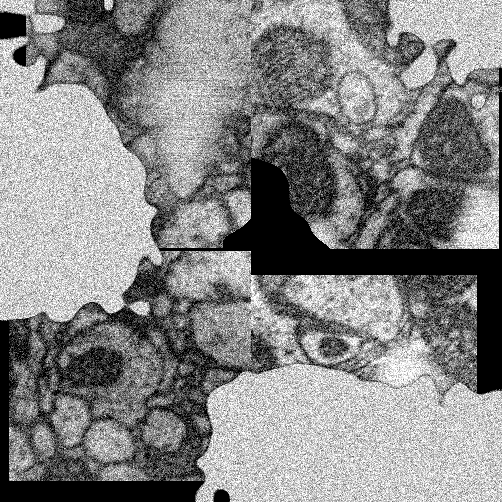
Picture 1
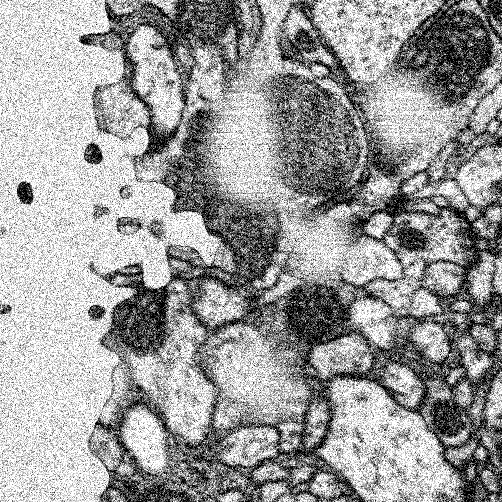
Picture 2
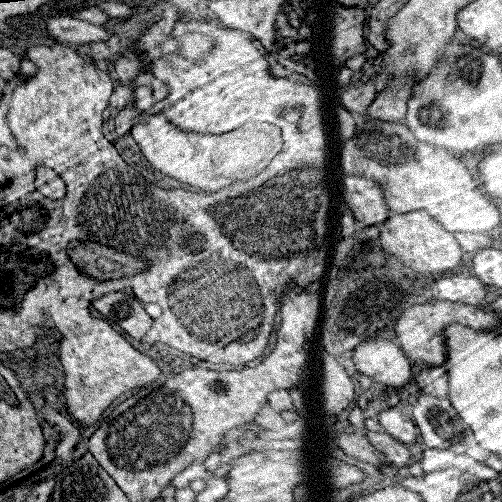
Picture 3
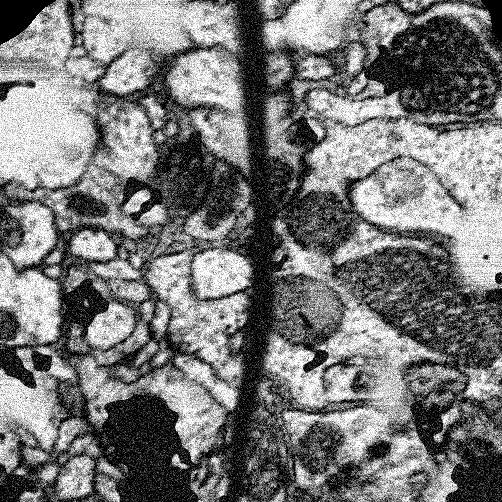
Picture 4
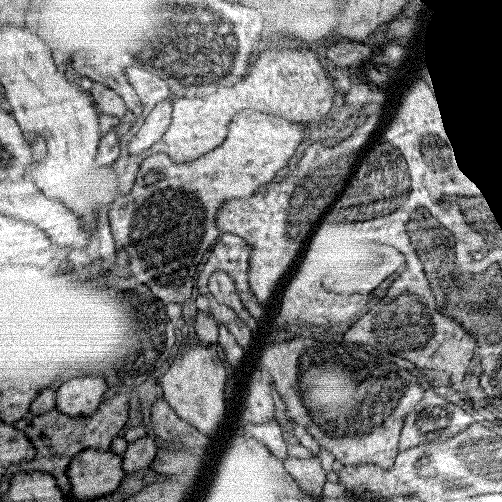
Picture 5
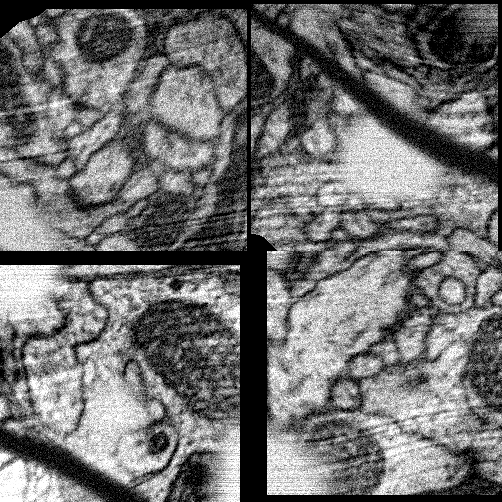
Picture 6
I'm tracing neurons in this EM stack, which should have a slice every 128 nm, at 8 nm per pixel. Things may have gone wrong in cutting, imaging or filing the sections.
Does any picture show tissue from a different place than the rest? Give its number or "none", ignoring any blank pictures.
none

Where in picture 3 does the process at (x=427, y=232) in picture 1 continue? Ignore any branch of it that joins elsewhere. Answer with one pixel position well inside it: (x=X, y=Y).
(x=463, y=100)

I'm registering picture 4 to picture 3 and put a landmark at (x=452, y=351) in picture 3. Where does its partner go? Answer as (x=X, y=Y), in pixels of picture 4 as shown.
(x=105, y=156)

